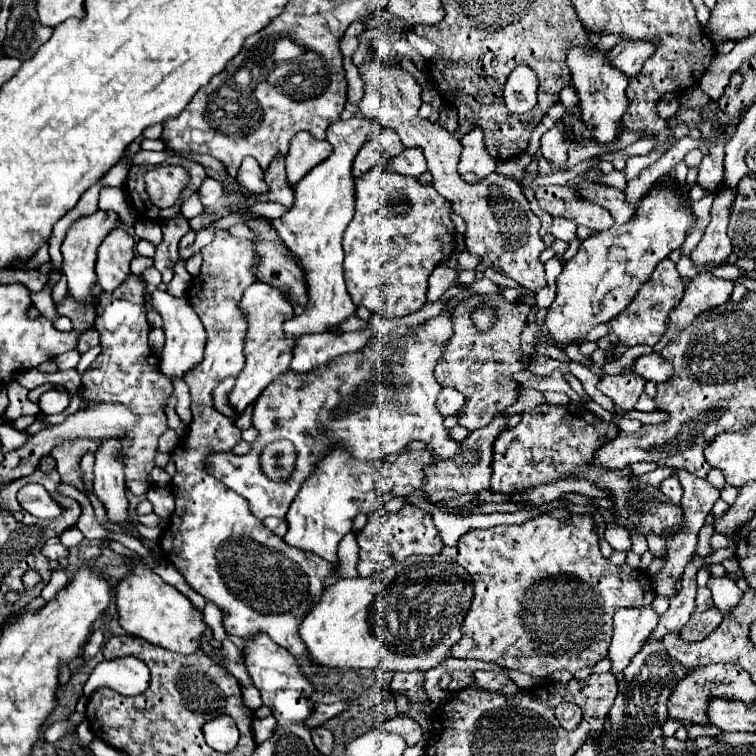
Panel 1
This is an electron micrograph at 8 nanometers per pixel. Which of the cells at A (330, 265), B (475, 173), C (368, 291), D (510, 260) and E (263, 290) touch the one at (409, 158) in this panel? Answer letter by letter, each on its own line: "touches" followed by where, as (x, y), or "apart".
A: apart
B: apart
C: touches (398, 173)
D: touches (421, 154)
E: apart

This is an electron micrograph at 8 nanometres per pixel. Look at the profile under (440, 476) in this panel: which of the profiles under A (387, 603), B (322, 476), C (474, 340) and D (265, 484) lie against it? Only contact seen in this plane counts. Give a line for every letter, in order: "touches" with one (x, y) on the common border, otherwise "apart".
A: apart
B: touches (424, 472)
C: touches (489, 421)
D: touches (446, 458)

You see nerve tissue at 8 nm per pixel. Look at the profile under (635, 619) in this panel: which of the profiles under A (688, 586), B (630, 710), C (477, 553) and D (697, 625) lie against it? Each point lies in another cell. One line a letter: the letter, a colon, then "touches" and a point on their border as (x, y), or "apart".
A: touches (654, 629)
B: touches (633, 657)
C: touches (613, 622)
D: apart

